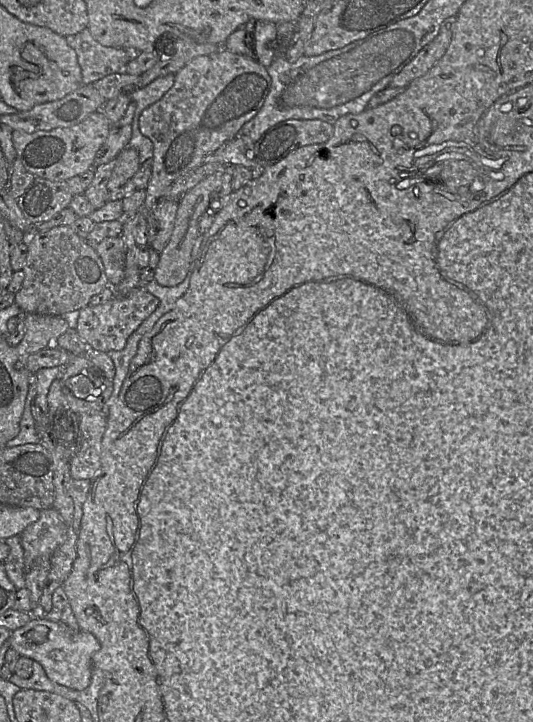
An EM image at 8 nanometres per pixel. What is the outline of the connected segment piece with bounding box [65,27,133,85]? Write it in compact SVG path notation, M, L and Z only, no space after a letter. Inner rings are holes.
M87 27L77 34L66 36L65 39L76 53L82 71L82 85L89 85L122 71L133 54L126 49L101 45L92 37ZM82 42L88 43L87 49L82 48Z

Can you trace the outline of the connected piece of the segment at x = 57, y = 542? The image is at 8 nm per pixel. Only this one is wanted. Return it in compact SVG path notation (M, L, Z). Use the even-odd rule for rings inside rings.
M54 508L41 510L39 519L20 534L25 573L35 567L50 569L50 559L64 543L67 532L68 526Z

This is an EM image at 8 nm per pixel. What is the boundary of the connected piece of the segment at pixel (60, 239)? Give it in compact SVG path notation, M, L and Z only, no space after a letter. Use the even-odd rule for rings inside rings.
M58 226L30 236L25 234L28 252L22 271L25 278L21 289L15 294L15 304L22 311L32 314L64 316L79 311L89 305L93 296L99 294L108 285L108 279L101 258L95 248L81 238L71 226Z

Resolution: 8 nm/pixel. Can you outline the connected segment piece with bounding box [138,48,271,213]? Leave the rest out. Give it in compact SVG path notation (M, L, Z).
M225 48L192 59L174 76L170 90L143 110L139 118L140 132L153 144L153 157L144 206L138 212L150 212L177 178L200 165L206 156L237 136L243 125L258 113L271 87L271 78L265 66L249 55L232 53Z

